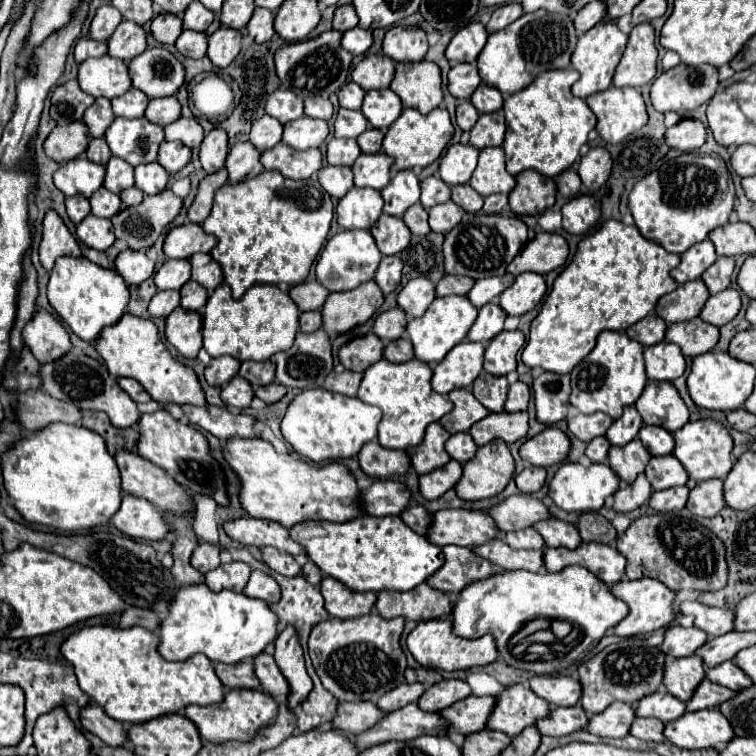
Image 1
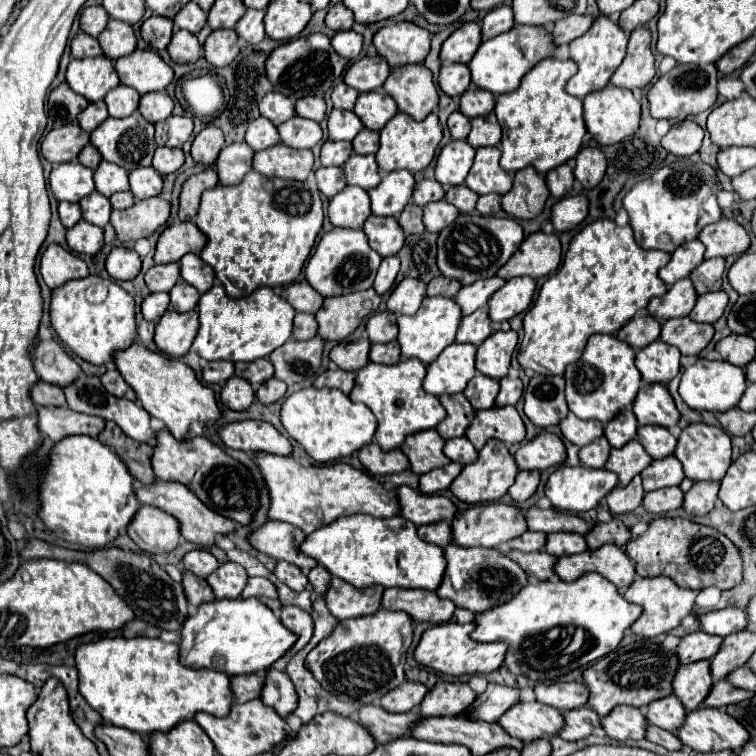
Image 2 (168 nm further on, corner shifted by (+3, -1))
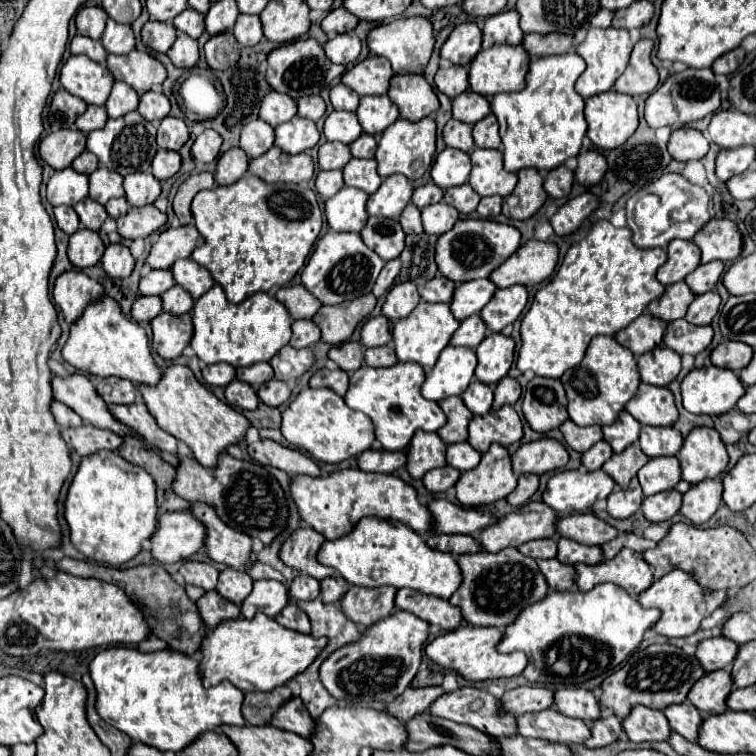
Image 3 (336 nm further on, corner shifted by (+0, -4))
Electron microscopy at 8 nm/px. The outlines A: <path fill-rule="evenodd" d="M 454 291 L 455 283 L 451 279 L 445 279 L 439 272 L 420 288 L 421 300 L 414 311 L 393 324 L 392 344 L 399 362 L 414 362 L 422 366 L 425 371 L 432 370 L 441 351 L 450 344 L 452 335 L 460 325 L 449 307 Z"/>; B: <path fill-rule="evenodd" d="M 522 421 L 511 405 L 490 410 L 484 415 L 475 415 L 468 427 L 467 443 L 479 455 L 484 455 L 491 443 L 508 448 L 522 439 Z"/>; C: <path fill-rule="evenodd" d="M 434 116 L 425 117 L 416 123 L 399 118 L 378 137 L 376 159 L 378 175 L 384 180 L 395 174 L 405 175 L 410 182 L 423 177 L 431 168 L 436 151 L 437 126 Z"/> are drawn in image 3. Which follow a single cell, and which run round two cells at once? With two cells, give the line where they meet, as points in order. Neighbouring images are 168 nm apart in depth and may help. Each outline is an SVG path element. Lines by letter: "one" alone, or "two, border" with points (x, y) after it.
A: two, border (421, 300), (445, 302), (448, 304)
B: one
C: one

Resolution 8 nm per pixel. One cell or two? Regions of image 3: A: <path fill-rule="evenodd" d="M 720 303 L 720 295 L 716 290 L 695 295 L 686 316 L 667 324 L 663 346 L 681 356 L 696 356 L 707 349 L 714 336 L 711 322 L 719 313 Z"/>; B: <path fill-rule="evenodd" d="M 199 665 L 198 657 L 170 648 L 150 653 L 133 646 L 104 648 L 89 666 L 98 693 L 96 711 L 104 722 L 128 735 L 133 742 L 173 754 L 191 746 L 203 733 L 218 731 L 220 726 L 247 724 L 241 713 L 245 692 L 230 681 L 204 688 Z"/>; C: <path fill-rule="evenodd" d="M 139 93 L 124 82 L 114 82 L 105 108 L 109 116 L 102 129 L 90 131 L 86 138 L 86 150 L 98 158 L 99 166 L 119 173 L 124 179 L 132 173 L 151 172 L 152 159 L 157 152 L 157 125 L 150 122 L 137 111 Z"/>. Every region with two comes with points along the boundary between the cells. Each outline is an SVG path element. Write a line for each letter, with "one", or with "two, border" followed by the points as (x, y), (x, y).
A: two, border (682, 318), (693, 324), (710, 325)
B: one
C: two, border (136, 110), (131, 110), (115, 118), (109, 118)

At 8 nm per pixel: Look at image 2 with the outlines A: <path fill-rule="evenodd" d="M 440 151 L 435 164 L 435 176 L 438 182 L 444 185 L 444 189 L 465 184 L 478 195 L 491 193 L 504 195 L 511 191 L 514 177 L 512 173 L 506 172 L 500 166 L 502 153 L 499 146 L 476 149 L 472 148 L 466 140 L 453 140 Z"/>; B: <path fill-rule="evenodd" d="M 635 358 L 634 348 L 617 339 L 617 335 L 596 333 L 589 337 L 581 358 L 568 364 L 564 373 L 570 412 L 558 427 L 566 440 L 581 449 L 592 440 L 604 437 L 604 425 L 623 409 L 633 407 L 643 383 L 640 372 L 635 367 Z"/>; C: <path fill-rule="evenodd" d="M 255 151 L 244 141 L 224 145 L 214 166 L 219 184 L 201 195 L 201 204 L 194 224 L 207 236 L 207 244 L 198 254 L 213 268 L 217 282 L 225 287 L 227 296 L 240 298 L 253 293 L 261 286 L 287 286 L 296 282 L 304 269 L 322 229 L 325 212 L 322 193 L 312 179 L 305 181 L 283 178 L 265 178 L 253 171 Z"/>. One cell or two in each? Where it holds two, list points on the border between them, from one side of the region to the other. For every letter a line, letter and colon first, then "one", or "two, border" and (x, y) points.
A: two, border (476, 149), (471, 166), (464, 183)
B: two, border (570, 412), (582, 419), (594, 418), (604, 424)
C: two, border (252, 171), (249, 171), (239, 183), (230, 185), (219, 184)

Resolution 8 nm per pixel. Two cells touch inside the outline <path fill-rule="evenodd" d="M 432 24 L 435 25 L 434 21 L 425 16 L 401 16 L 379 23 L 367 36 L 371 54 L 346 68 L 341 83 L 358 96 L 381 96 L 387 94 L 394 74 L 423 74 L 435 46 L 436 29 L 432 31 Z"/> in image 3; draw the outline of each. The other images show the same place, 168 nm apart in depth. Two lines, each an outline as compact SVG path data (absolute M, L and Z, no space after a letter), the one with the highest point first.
M401 16L374 27L367 38L371 54L388 59L394 74L423 74L434 49L436 29L432 31L431 18L425 16Z
M370 54L363 61L355 62L353 66L346 68L345 73L341 75L341 83L355 91L358 96L381 96L387 94L393 76L394 70L388 59Z

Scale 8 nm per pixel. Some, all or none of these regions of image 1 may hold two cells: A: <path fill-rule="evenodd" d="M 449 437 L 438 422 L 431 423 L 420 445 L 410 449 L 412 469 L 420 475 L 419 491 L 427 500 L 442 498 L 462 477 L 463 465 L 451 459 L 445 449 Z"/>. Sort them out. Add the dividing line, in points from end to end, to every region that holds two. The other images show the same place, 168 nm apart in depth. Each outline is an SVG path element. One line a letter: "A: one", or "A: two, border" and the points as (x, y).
A: two, border (451, 460), (438, 468), (420, 475)

